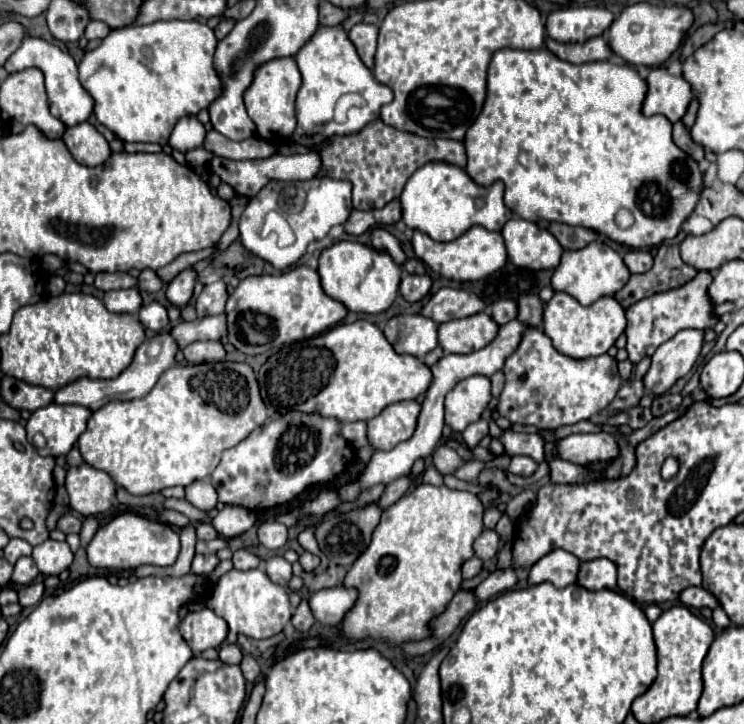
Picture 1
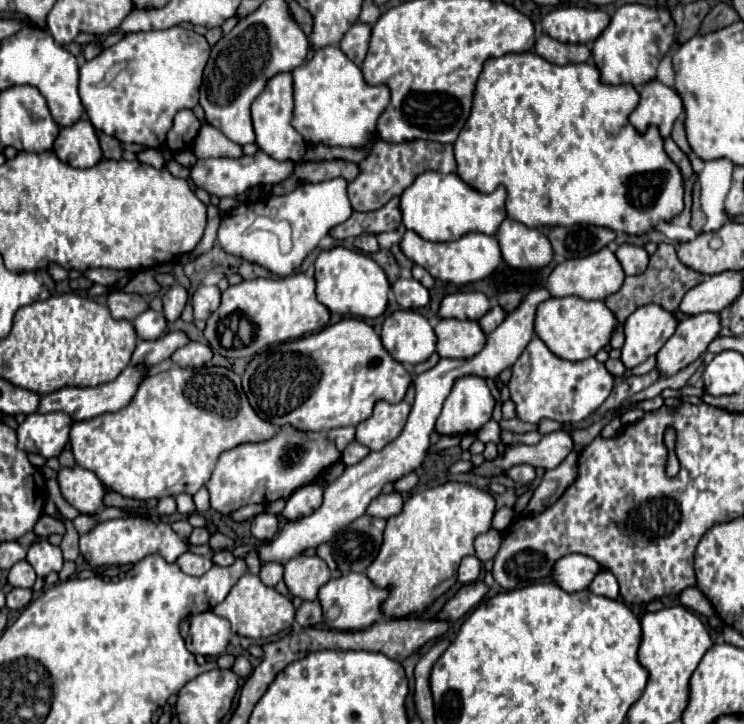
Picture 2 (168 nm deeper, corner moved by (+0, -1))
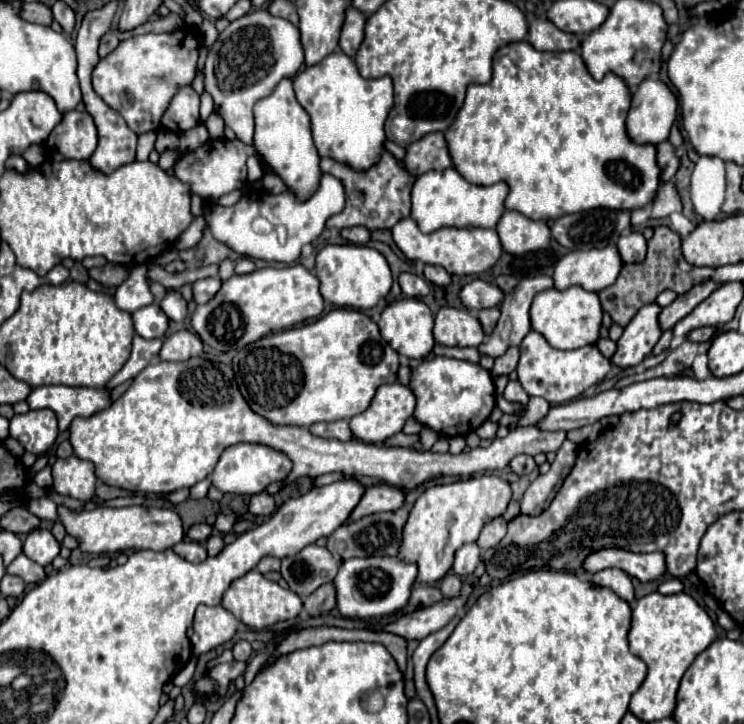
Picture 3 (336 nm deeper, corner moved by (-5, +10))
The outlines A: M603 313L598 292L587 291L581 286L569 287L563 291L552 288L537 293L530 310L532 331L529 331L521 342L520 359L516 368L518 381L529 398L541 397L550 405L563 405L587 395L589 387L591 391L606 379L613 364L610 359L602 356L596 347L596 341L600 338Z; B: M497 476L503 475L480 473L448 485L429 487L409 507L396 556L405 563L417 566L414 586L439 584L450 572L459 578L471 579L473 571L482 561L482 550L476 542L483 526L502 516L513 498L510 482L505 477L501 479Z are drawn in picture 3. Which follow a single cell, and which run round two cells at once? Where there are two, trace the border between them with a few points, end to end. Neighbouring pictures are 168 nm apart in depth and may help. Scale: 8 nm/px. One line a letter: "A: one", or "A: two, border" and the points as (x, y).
A: two, border (532, 331), (536, 330), (554, 348), (570, 350), (585, 344), (595, 344)
B: two, border (475, 542), (466, 543), (454, 555), (452, 571)

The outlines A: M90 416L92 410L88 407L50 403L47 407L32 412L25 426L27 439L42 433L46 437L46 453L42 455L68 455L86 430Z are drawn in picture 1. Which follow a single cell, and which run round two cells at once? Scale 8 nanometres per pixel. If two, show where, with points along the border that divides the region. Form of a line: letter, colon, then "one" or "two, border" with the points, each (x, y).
A: one

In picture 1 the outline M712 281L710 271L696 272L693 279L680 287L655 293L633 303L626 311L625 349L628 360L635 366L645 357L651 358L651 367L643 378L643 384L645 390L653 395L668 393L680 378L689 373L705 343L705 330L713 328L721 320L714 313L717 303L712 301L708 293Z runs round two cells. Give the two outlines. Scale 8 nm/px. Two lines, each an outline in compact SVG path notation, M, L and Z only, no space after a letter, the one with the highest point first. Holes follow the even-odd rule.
M710 271L696 272L693 279L683 283L680 287L655 293L632 304L626 311L627 344L625 349L628 353L628 360L632 361L634 366L645 357L652 358L656 349L672 339L679 331L683 329L705 331L713 328L721 320L721 317L714 313L717 303L712 301L708 293L712 281L713 276L710 275Z
M683 329L660 345L652 355L651 367L643 378L645 390L655 396L664 395L680 378L686 376L701 353L705 343L704 332Z

